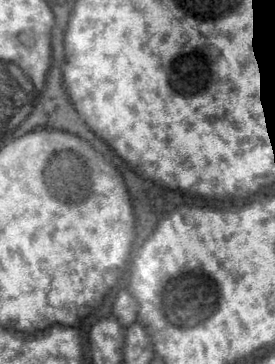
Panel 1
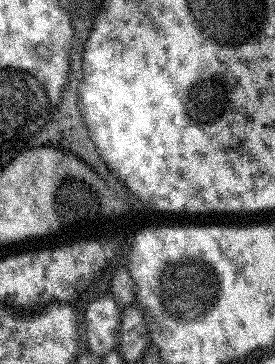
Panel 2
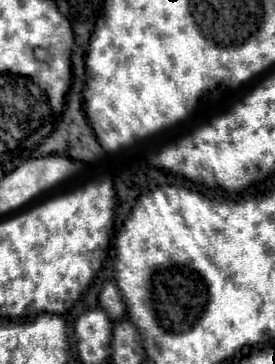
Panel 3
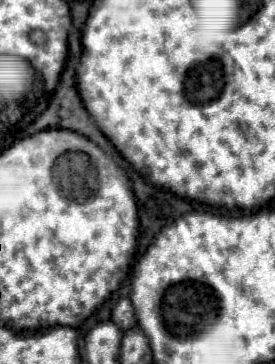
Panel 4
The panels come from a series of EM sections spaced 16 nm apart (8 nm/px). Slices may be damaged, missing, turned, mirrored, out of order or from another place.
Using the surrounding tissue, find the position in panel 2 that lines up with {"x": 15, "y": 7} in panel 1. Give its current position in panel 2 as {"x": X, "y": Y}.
{"x": 36, "y": 18}

